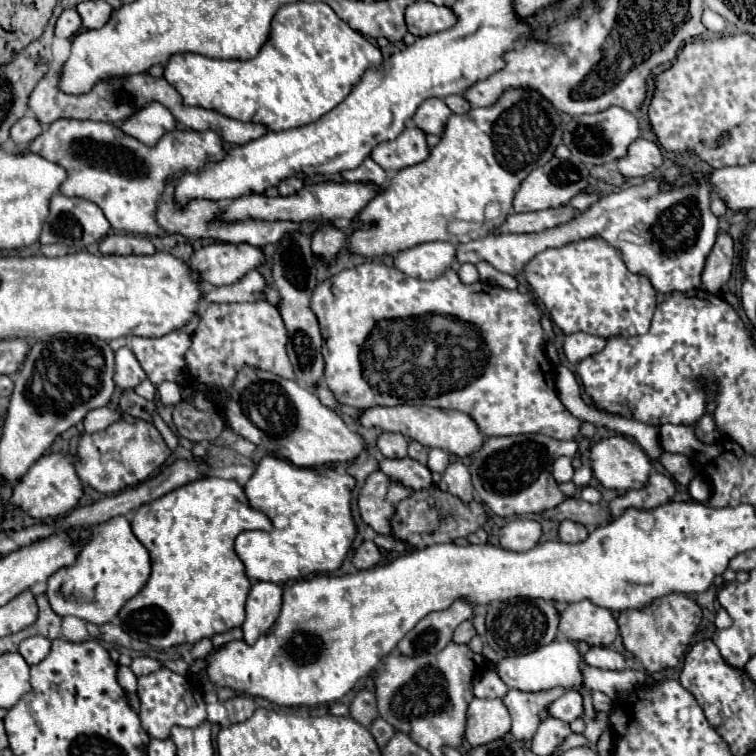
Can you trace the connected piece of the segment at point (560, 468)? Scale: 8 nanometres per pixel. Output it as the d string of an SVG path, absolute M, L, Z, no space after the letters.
M558 457L558 459L554 461L552 475L554 475L554 479L556 479L558 483L570 481L570 479L572 479L572 473L574 473L574 469L572 469L572 465L570 465L570 459L568 459L568 457Z

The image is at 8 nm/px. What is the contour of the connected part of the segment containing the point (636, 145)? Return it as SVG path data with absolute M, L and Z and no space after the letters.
M640 137L630 145L626 157L616 161L616 167L624 177L650 177L662 163L664 159L658 145Z

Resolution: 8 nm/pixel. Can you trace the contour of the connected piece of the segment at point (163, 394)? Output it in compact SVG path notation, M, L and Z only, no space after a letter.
M170 381L158 385L158 397L162 405L178 405L180 403L180 385L170 383Z

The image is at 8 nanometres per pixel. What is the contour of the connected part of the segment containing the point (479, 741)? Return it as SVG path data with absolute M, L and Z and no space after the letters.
M472 699L468 705L466 741L472 747L486 745L510 731L510 713L502 699Z

